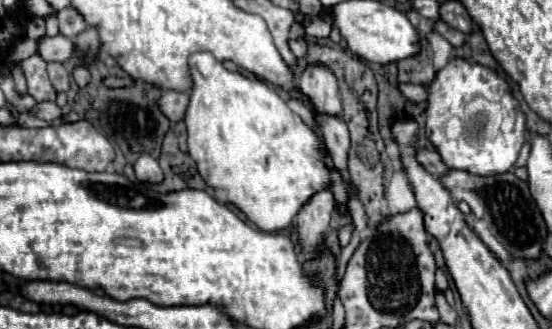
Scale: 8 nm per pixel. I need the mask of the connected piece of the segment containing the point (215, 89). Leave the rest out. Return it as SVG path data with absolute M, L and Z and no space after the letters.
M207 51L193 53L189 57L189 75L193 85L185 111L185 125L189 135L187 145L191 159L197 163L199 175L209 187L227 191L229 203L243 211L247 219L261 231L281 231L289 227L301 205L307 203L309 195L323 189L323 185L331 187L337 203L343 211L347 211L347 185L343 183L339 171L329 171L321 163L319 139L315 137L311 127L307 127L263 79L247 77L243 73L231 73Z

